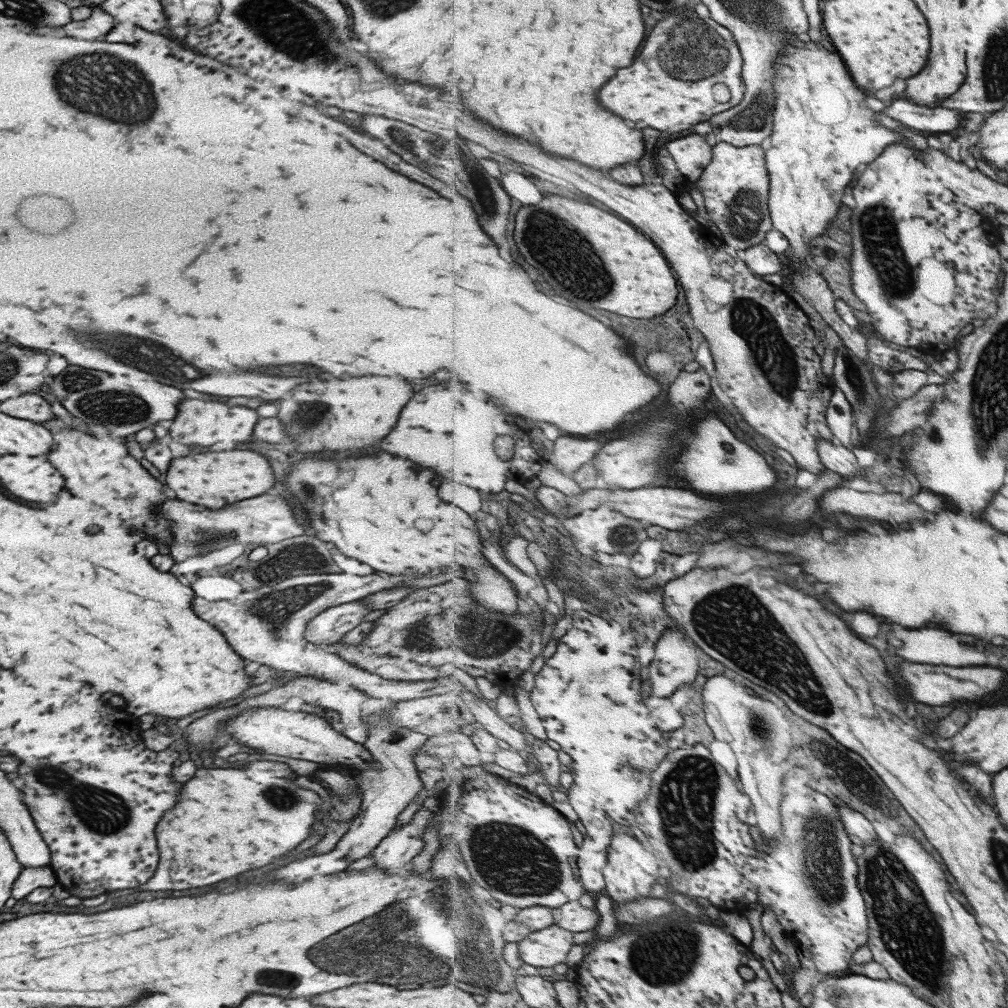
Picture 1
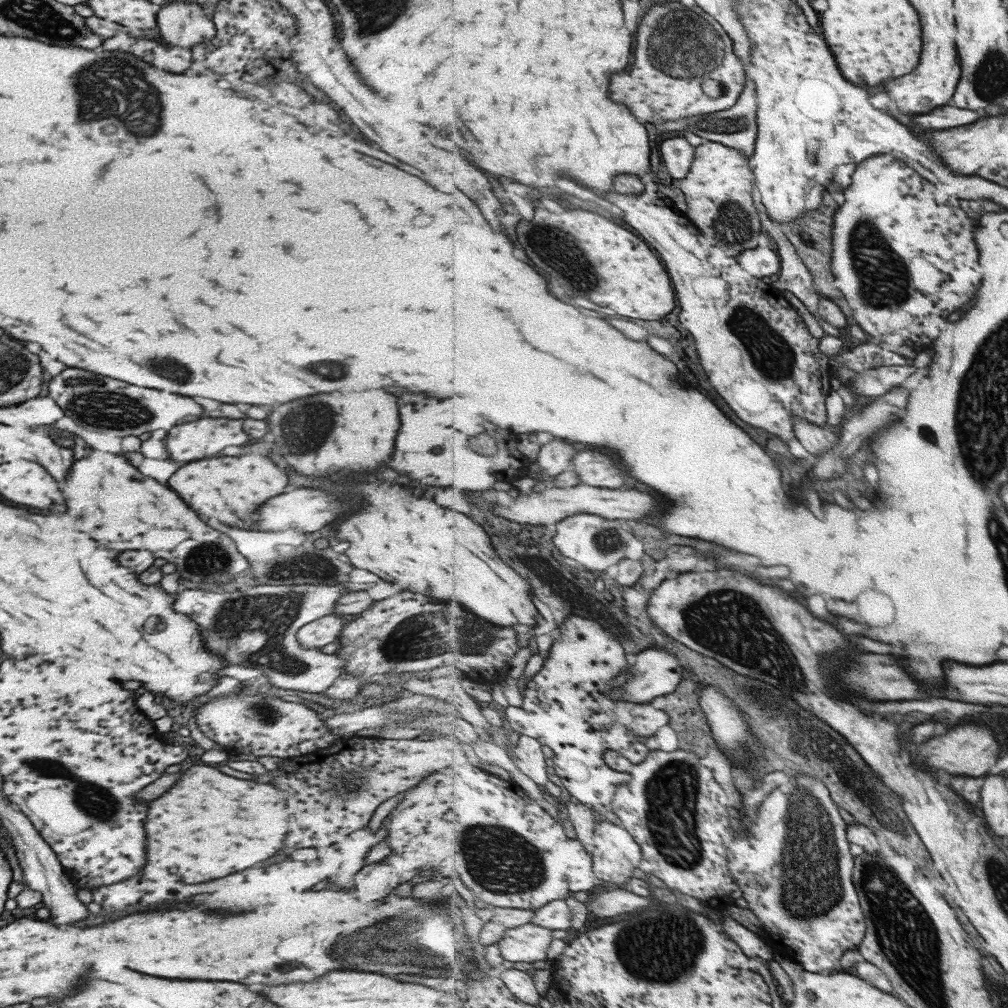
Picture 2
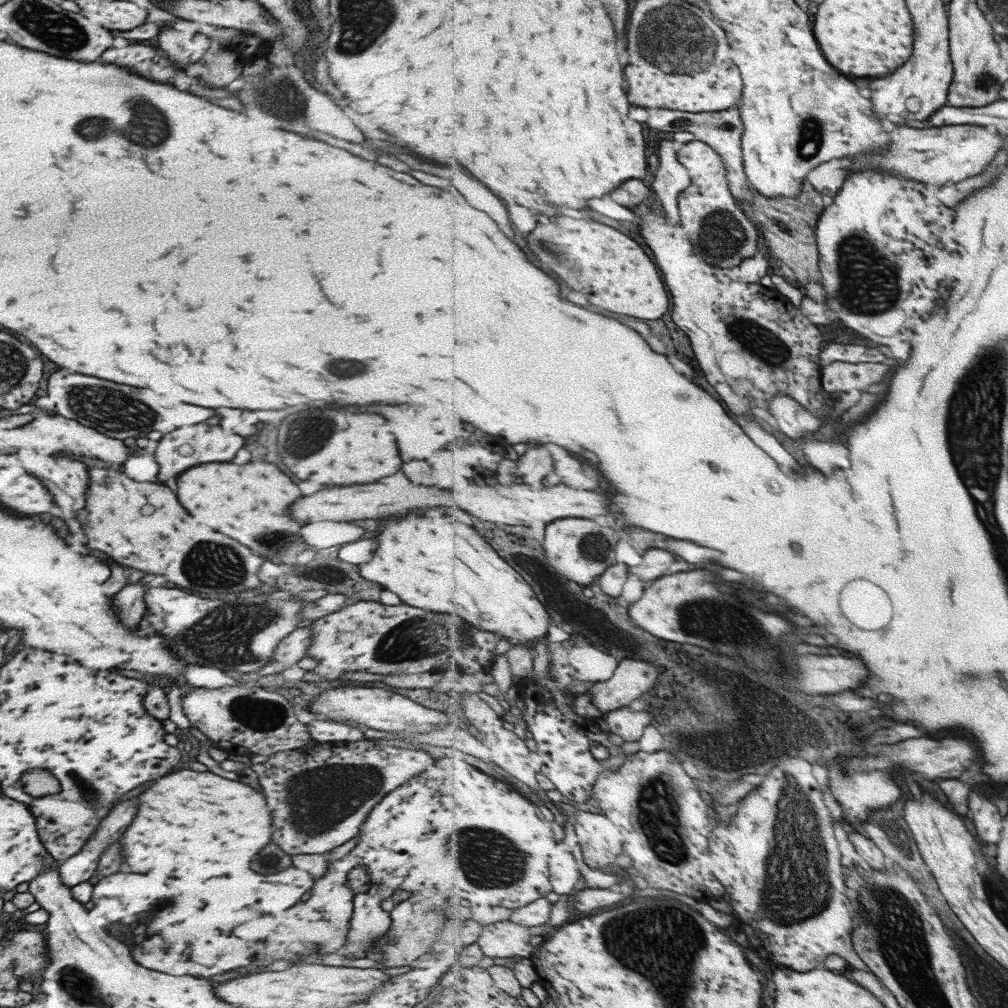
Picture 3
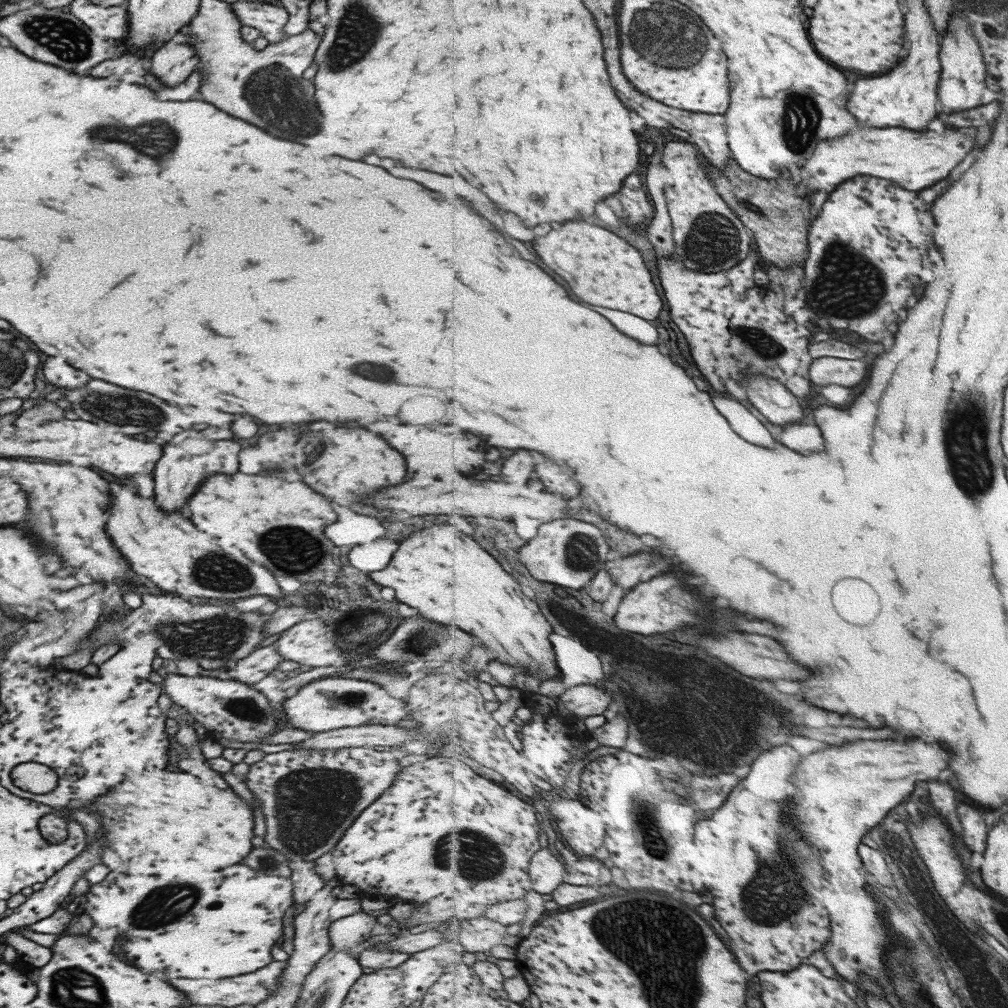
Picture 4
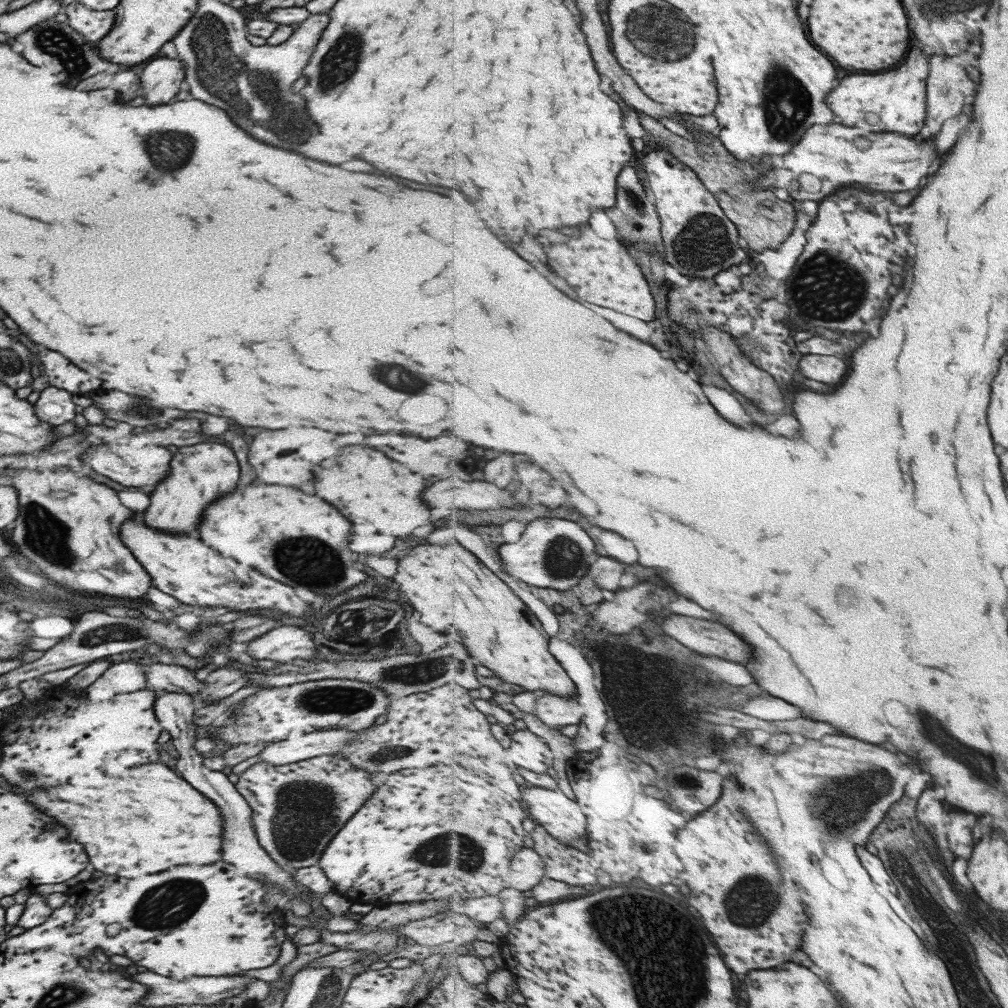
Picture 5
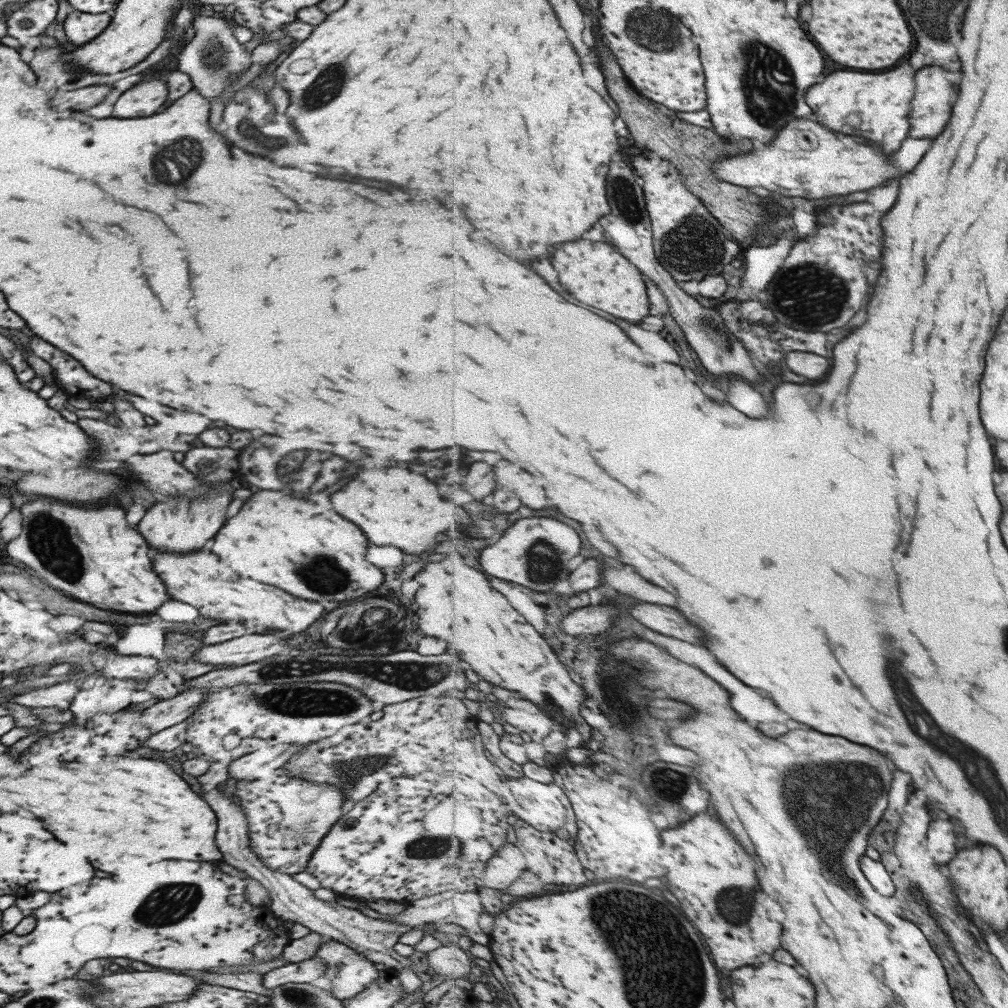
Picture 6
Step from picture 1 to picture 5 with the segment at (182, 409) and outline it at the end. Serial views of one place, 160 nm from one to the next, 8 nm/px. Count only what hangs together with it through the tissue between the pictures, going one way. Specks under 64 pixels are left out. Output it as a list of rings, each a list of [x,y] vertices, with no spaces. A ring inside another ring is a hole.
[[[221,444],[181,446],[177,448],[177,452],[169,462],[169,474],[155,486],[151,494],[151,504],[143,512],[145,514],[143,520],[147,526],[161,532],[173,532],[173,534],[191,532],[195,530],[203,508],[221,494],[231,492],[237,480],[239,480],[239,466],[233,452],[227,446]]]

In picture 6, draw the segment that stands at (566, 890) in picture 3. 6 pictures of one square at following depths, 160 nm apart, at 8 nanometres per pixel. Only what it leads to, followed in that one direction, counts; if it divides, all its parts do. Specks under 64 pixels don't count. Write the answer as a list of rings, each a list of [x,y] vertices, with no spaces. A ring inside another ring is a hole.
[[[509,843],[488,862],[484,872],[484,886],[499,890],[509,888],[528,870],[528,860],[523,851]]]

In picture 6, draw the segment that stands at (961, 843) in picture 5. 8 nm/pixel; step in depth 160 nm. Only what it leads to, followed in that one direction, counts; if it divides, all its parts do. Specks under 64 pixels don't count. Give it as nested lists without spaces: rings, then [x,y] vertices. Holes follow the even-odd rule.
[[[935,820],[929,826],[929,852],[937,865],[948,864],[959,852],[957,848],[957,832],[951,820]]]

